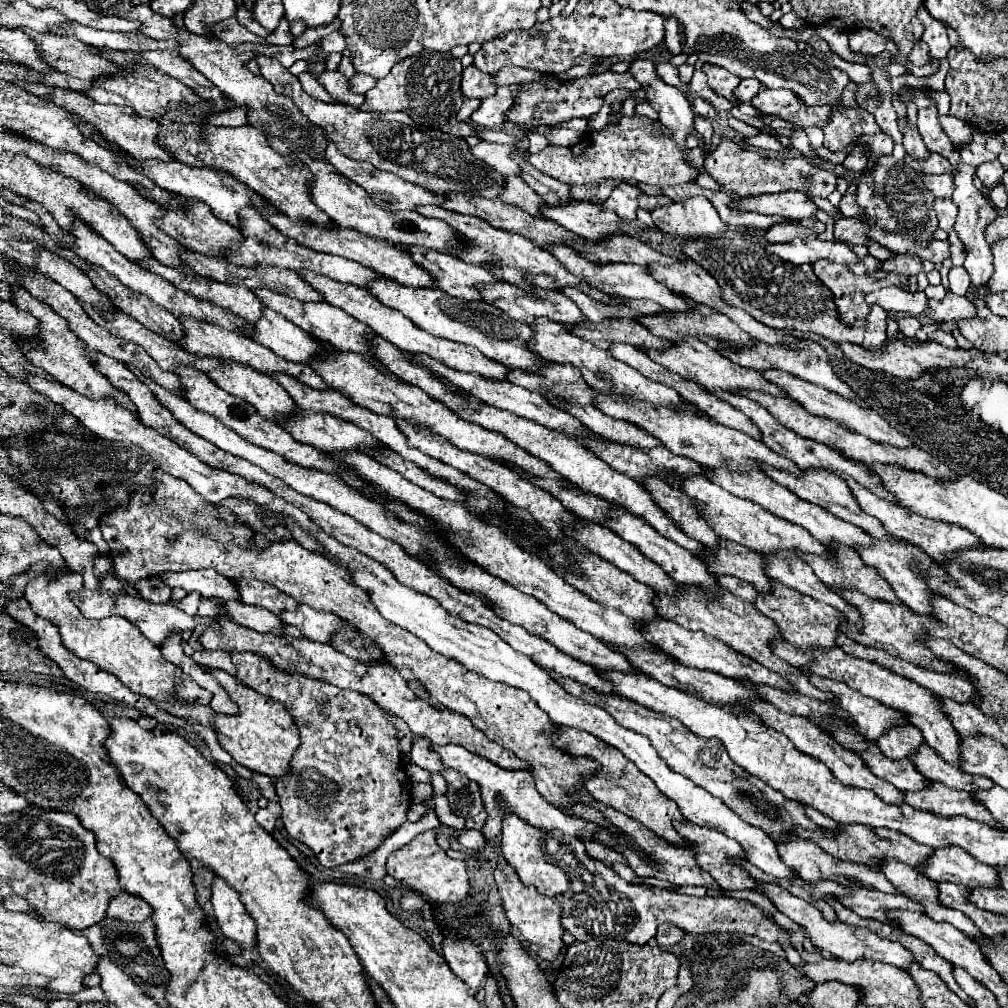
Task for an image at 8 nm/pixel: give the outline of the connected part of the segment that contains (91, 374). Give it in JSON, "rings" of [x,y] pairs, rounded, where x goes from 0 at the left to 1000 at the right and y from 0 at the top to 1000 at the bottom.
{"rings":[[[14,286],[14,302],[16,302],[16,306],[26,308],[40,317],[40,335],[42,335],[42,343],[46,349],[34,349],[34,347],[30,347],[30,343],[22,343],[24,351],[28,353],[28,357],[32,361],[44,365],[60,381],[65,381],[67,385],[81,389],[81,393],[85,393],[89,397],[107,395],[107,397],[113,397],[115,401],[129,405],[129,409],[135,411],[135,405],[133,405],[133,401],[129,401],[129,395],[125,393],[125,389],[117,389],[117,385],[113,385],[113,381],[109,381],[109,377],[105,377],[105,373],[101,373],[93,365],[93,361],[89,361],[85,347],[83,347],[83,337],[73,333],[73,329],[69,329],[69,325],[67,325],[69,321],[65,321],[65,317],[62,317],[62,313],[54,312],[54,308],[46,306],[46,302],[40,302],[40,298],[34,298],[34,294],[30,294],[30,290],[26,290],[26,286]]]}

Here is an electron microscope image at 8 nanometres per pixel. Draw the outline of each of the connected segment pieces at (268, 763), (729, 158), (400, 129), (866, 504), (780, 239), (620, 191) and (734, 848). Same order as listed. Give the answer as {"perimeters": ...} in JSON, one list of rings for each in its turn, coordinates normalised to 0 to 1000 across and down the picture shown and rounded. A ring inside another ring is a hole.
{"perimeters":[[[[200,661],[200,663],[202,663],[202,667],[208,667],[216,675],[216,679],[220,679],[220,683],[226,687],[226,690],[236,698],[236,708],[232,708],[232,710],[212,708],[212,712],[210,712],[210,720],[216,728],[218,740],[236,758],[244,760],[250,766],[258,766],[258,768],[274,770],[274,772],[284,768],[286,756],[298,738],[296,724],[292,720],[292,712],[280,702],[280,698],[254,688],[252,685],[244,683],[238,675],[234,675],[226,667],[216,665],[216,663],[206,663],[206,661]]],[[[716,135],[714,143],[710,149],[702,151],[698,157],[698,169],[716,185],[716,190],[728,190],[734,194],[754,194],[760,190],[780,190],[780,188],[790,188],[790,190],[802,190],[806,194],[821,196],[829,188],[829,173],[823,169],[815,169],[806,165],[800,157],[758,157],[750,151],[738,149],[734,143],[728,139]],[[794,175],[804,175],[806,181],[798,183]]],[[[254,56],[260,75],[272,85],[274,91],[288,95],[294,107],[313,125],[321,129],[321,133],[331,139],[335,149],[349,159],[361,159],[371,163],[377,171],[391,171],[403,181],[419,185],[429,192],[442,190],[460,190],[460,194],[478,194],[478,196],[496,196],[498,187],[502,187],[502,177],[488,167],[482,167],[478,159],[466,155],[466,145],[460,137],[446,135],[440,131],[431,131],[431,127],[415,125],[401,111],[361,111],[347,103],[331,103],[319,101],[306,95],[296,77],[286,71],[276,60],[266,56]]],[[[837,472],[839,478],[843,480],[843,486],[847,488],[851,500],[855,504],[859,504],[861,510],[865,510],[867,514],[871,514],[875,518],[875,522],[889,534],[895,534],[911,544],[915,544],[919,550],[923,550],[931,560],[938,560],[940,558],[940,550],[944,548],[952,548],[952,546],[962,546],[962,544],[982,544],[978,540],[974,540],[970,536],[970,532],[966,532],[964,528],[958,528],[958,524],[950,524],[946,520],[938,520],[938,518],[931,518],[931,516],[923,516],[919,512],[911,512],[909,508],[903,508],[901,504],[893,504],[889,500],[883,500],[871,492],[867,492],[865,488],[861,488],[859,484],[855,484],[853,480],[849,480],[847,476],[843,476],[841,472]]],[[[772,222],[767,224],[760,230],[760,238],[763,241],[776,241],[780,242],[782,238],[788,238],[790,234],[794,234],[794,238],[802,238],[808,234],[808,230],[804,226],[798,226],[798,224],[780,224],[780,222]]],[[[615,183],[607,188],[607,194],[599,200],[601,206],[609,208],[621,222],[631,218],[631,208],[633,208],[633,192],[635,188],[625,183]]],[[[669,815],[669,819],[671,819],[671,823],[673,823],[675,829],[690,835],[690,839],[688,839],[690,855],[708,869],[708,873],[714,877],[716,883],[746,883],[748,881],[750,873],[740,863],[736,863],[734,859],[730,859],[730,857],[724,855],[724,851],[738,853],[738,849],[740,849],[736,845],[736,839],[730,833],[724,833],[722,829],[716,829],[716,825],[712,825],[712,823],[696,821],[696,819],[690,819],[690,817],[685,817],[685,815],[677,815],[677,817]]]]}

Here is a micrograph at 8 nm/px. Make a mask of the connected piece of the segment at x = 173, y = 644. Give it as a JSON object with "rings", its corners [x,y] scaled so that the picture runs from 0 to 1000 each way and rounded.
{"rings":[[[171,629],[165,639],[161,639],[161,649],[167,657],[175,659],[181,663],[181,667],[198,667],[200,663],[183,647],[183,641],[181,641],[181,633]]]}

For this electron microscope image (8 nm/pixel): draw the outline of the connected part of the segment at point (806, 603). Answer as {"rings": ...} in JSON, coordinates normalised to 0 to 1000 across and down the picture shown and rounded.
{"rings":[[[768,577],[764,583],[764,589],[752,589],[750,591],[750,599],[748,599],[758,611],[766,613],[774,627],[778,629],[780,637],[788,639],[790,643],[825,643],[829,641],[829,631],[833,629],[833,619],[839,617],[839,611],[835,607],[831,607],[829,603],[812,597],[804,591],[798,591],[774,577]]]}

